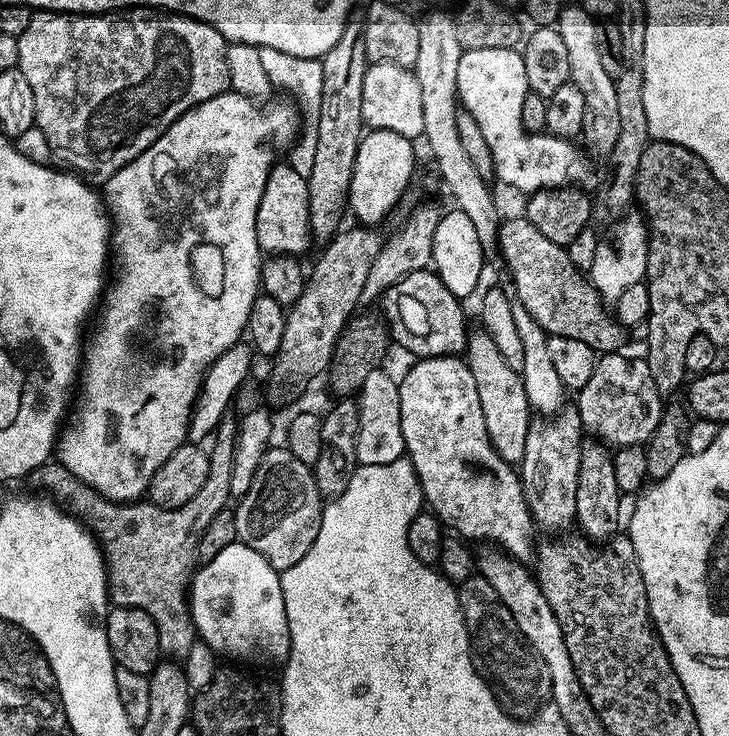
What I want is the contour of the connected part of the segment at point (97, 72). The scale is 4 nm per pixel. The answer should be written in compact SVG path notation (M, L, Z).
M143 6L103 14L36 10L30 27L16 41L16 67L34 90L35 127L46 134L52 160L96 186L134 162L186 110L232 87L230 66L226 66L228 44L223 34L179 12Z

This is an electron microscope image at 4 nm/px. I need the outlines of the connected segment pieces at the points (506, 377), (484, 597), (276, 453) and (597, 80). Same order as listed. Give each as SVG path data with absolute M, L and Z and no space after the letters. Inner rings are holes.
M472 330L466 345L466 363L474 382L478 386L478 402L482 402L482 418L486 418L486 434L492 448L507 464L519 465L522 454L526 454L526 434L534 422L534 412L529 407L521 373L515 372L502 354L490 334L483 330Z
M474 574L459 585L458 591L476 671L487 682L496 695L496 701L509 716L535 716L545 707L552 694L550 670L546 670L546 662L542 662L540 655L524 643L510 610L502 602L502 598L498 598L498 590L494 590L494 586L490 586L484 576Z
M269 447L254 474L254 482L250 482L250 490L239 497L240 505L235 505L234 511L237 541L250 546L250 550L258 550L281 573L294 562L302 562L306 550L310 550L320 529L322 497L313 469L294 458L287 447L276 447Z
M564 6L554 27L562 34L562 43L570 57L571 83L582 90L582 99L586 101L586 118L582 140L588 143L592 152L597 152L601 158L607 158L614 150L614 142L618 139L618 101L614 95L615 79L606 74L602 67L602 57L598 55L597 21L585 8L579 6Z

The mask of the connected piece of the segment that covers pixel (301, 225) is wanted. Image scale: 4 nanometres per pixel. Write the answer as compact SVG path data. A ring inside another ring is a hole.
M277 162L268 171L266 190L262 190L262 202L258 202L256 233L261 253L274 256L303 257L310 245L310 210L308 209L308 179L292 170L287 162Z

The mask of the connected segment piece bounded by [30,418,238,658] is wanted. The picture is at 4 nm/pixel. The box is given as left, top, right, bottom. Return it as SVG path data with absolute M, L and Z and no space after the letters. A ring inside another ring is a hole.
M235 419L221 420L220 427L216 429L214 439L211 441L213 444L208 457L210 474L206 478L206 482L202 482L202 490L198 490L198 494L194 498L190 498L190 502L186 502L186 506L163 508L151 502L111 500L98 494L98 490L86 486L86 482L82 482L82 478L78 478L78 474L70 474L70 470L66 470L66 466L62 466L58 462L49 462L38 466L30 477L30 483L36 487L33 489L51 497L68 515L80 521L96 537L100 551L104 554L104 565L108 568L109 601L117 608L137 608L150 614L150 618L154 618L154 626L158 630L160 651L168 658L183 658L190 650L190 646L197 643L198 640L196 627L192 625L190 607L192 574L198 567L196 547L200 541L200 535L214 519L214 514L218 514L218 510L229 507L232 496L230 469L234 466L232 459L234 458L237 427Z

